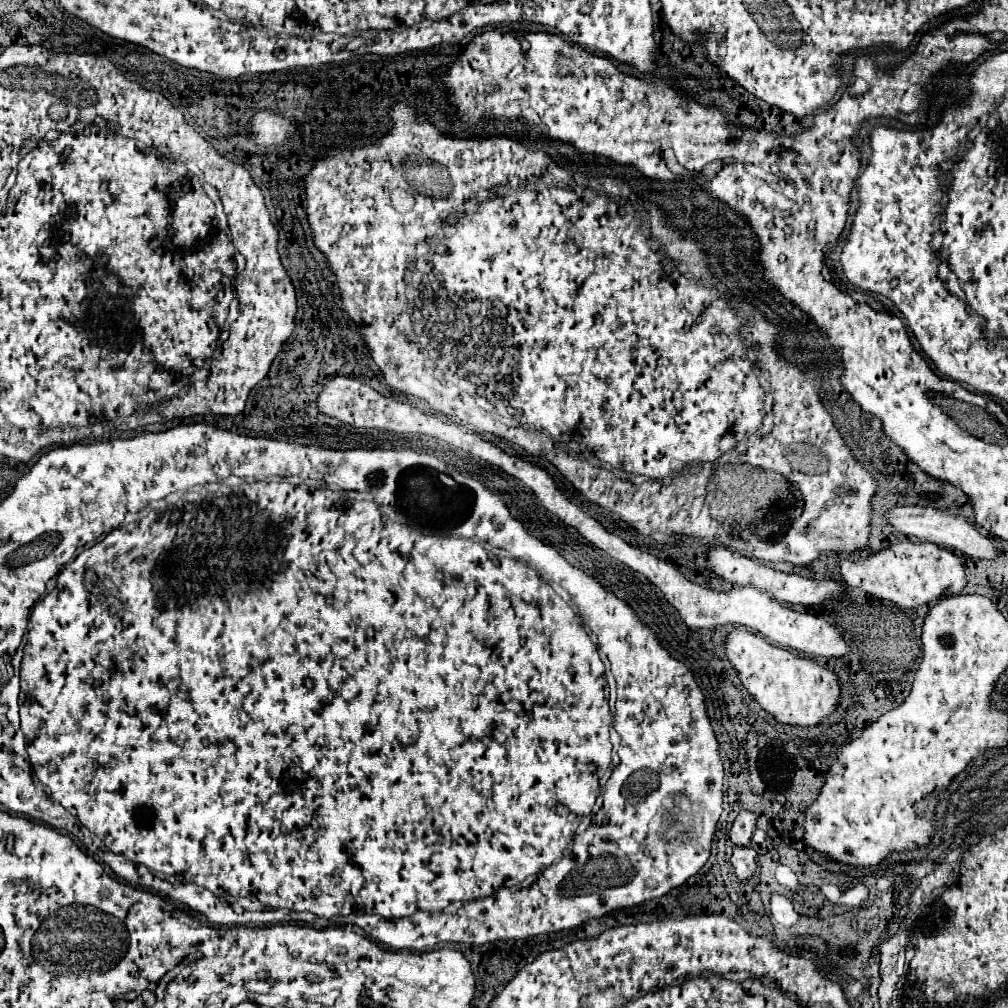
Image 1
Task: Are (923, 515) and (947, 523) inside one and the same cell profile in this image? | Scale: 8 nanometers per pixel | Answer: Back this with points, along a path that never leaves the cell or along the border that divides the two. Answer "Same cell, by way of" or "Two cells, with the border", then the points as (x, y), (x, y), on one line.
Same cell, by way of (935, 519)

